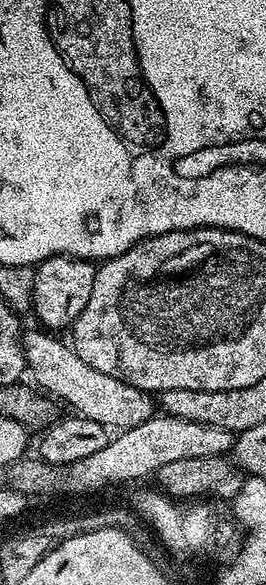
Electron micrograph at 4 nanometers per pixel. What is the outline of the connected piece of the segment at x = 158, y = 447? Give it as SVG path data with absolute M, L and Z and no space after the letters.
M156 415L145 419L145 423L141 423L137 427L129 427L122 431L116 432L114 436L108 440L105 447L101 447L101 451L97 451L93 455L89 455L89 459L81 459L72 465L45 465L42 463L34 463L24 471L23 477L27 480L27 485L31 489L44 489L45 492L51 493L56 489L59 493L91 493L98 494L99 489L105 484L128 484L139 483L144 479L150 478L159 472L161 467L165 467L165 463L173 463L177 459L201 459L202 457L221 457L224 456L232 448L233 434L225 431L221 427L213 427L205 423L193 423L189 419L177 419L166 415Z

